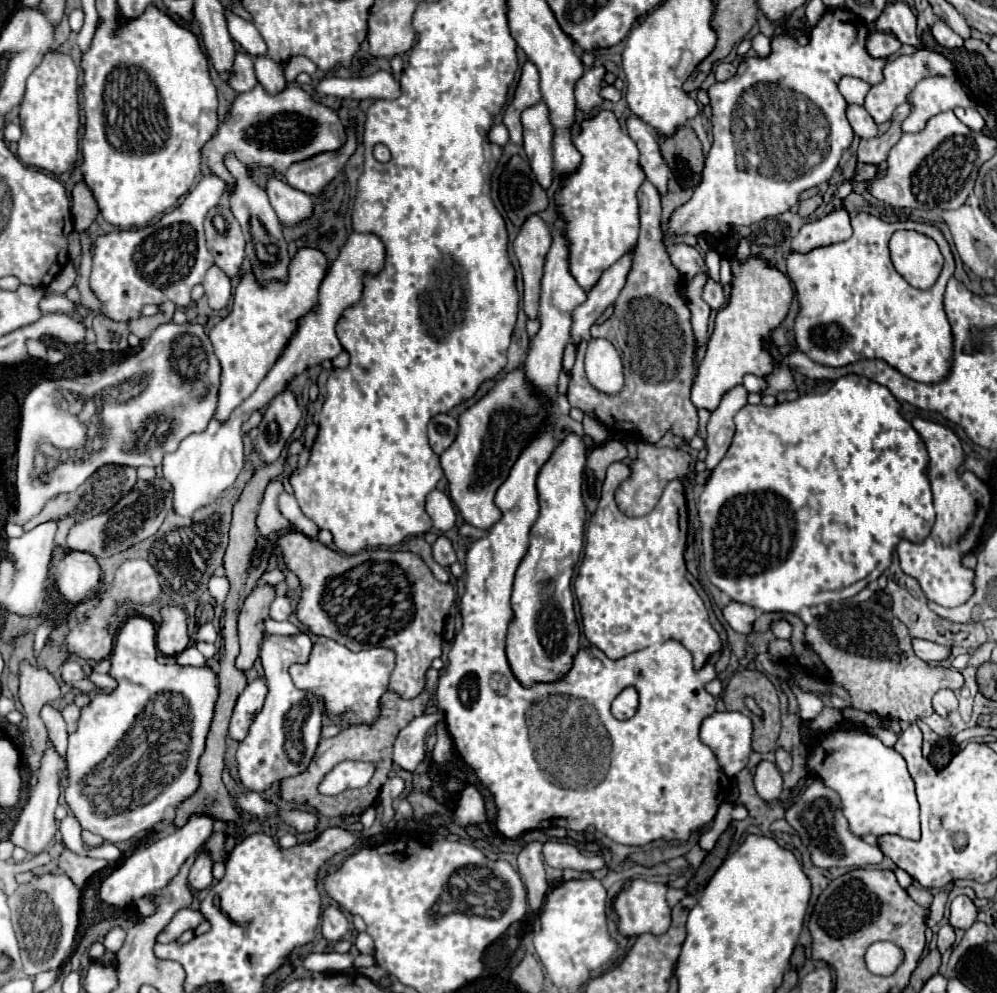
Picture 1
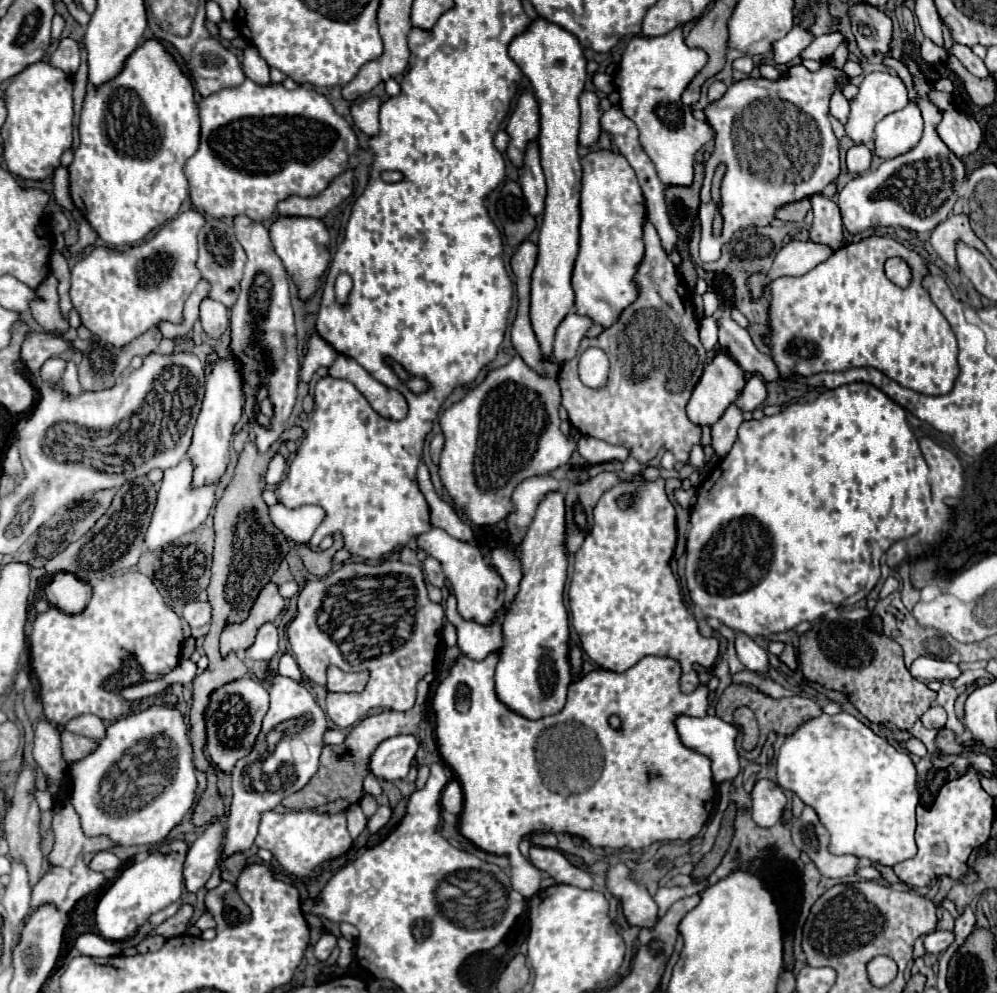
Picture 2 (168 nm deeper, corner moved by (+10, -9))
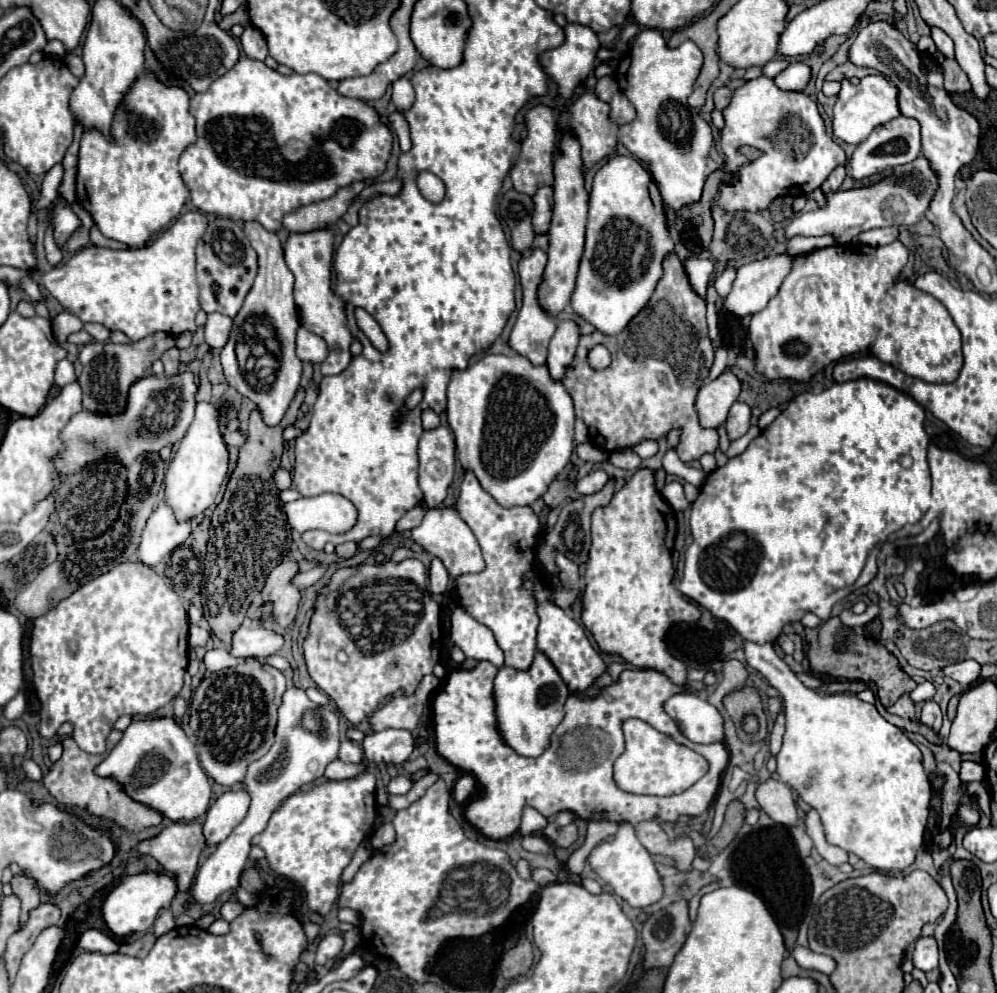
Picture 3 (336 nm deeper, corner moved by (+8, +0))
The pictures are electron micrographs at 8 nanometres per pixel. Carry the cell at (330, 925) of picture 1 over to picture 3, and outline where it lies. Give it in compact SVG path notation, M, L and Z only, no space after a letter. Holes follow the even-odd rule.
M329 933L329 935L325 935L325 937L319 941L319 945L317 945L317 959L315 959L315 963L323 965L323 963L327 963L329 959L337 957L339 951L341 951L341 947L343 947L343 939L341 939L339 933Z

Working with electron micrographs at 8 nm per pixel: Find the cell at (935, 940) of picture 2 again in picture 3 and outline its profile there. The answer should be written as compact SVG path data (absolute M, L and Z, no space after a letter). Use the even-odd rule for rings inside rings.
M919 937L913 953L913 965L927 973L937 967L937 959L939 959L939 951L935 937Z

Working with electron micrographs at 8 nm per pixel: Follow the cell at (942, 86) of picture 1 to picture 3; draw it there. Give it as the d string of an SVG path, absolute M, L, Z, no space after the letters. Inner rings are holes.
M895 117L889 123L877 125L873 133L855 149L851 157L851 175L855 179L863 179L875 173L881 173L885 169L891 169L895 165L913 161L921 153L921 125L915 119L909 117Z

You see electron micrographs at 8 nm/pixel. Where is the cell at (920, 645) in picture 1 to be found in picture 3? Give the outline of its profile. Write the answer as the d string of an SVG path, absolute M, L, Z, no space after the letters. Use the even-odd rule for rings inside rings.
M971 659L943 667L943 673L947 677L959 681L963 687L969 687L971 683L975 683L979 679L979 671L981 671L981 665L977 661L971 661Z

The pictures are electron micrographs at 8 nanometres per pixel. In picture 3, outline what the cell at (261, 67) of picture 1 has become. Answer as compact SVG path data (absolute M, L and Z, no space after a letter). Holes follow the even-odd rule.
M247 25L243 35L241 35L241 45L247 57L257 59L257 61L265 61L265 57L269 55L267 49L267 41L263 37L263 33L259 33L259 29L255 29L253 25Z

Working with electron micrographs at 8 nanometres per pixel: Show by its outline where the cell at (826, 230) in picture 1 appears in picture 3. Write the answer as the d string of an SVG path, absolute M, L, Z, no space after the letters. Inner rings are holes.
M779 253L739 267L737 279L731 293L725 297L723 309L737 317L753 315L763 309L777 293L783 277L791 271L793 259L795 257L789 253Z

